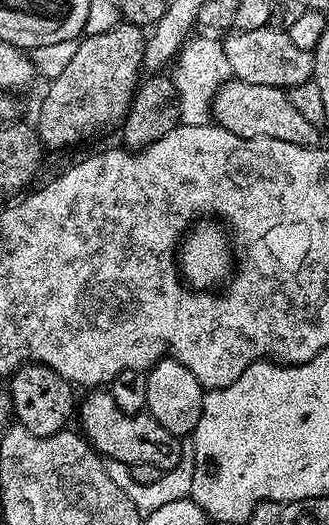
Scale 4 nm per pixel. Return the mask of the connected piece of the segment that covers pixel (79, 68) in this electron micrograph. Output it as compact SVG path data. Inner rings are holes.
M121 21L119 25L87 35L73 49L70 64L47 83L48 91L40 102L40 115L34 119L36 133L47 149L48 146L52 150L76 146L94 137L103 126L119 123L127 114L142 78L146 34L141 27L129 22Z

